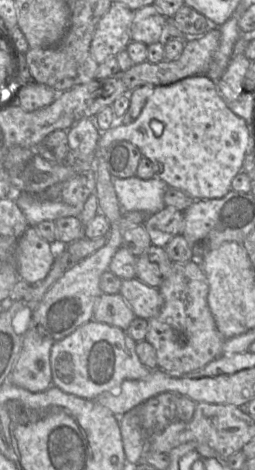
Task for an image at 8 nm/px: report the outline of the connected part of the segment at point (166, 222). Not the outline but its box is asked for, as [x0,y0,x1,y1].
[143,206,184,247]

